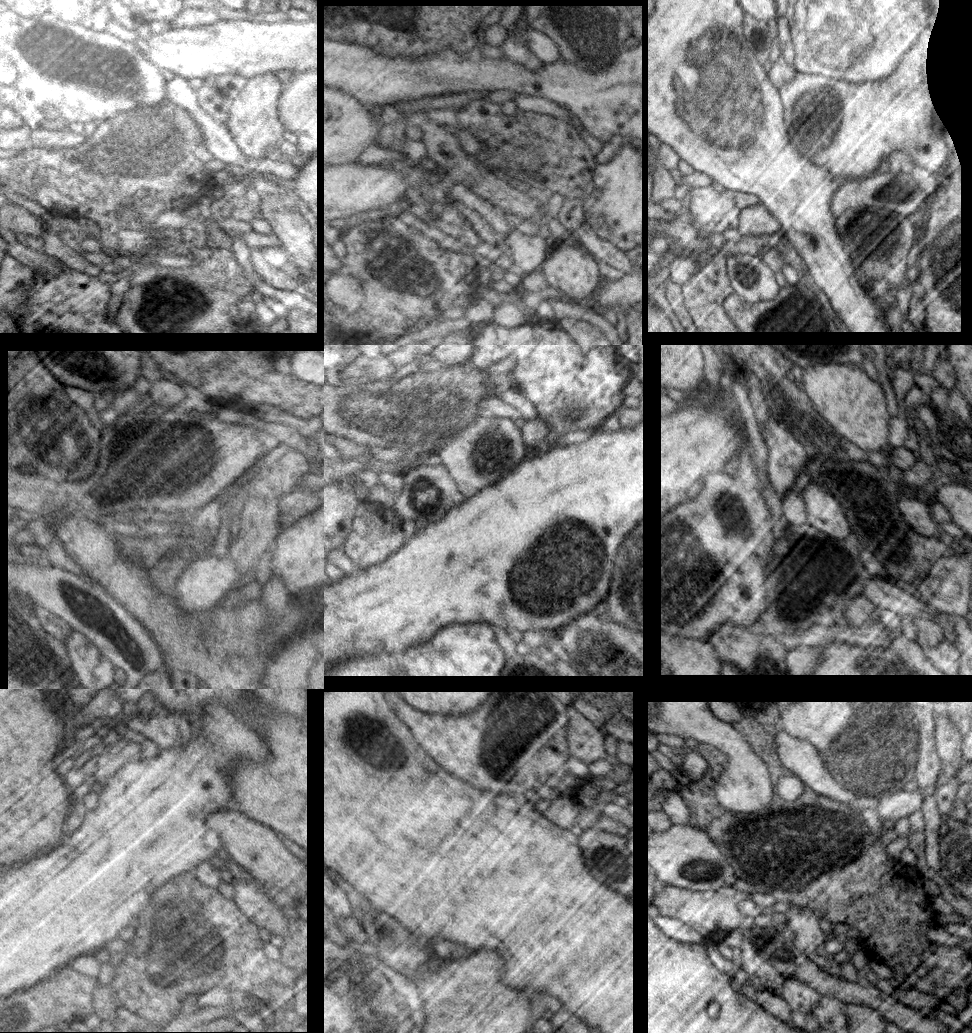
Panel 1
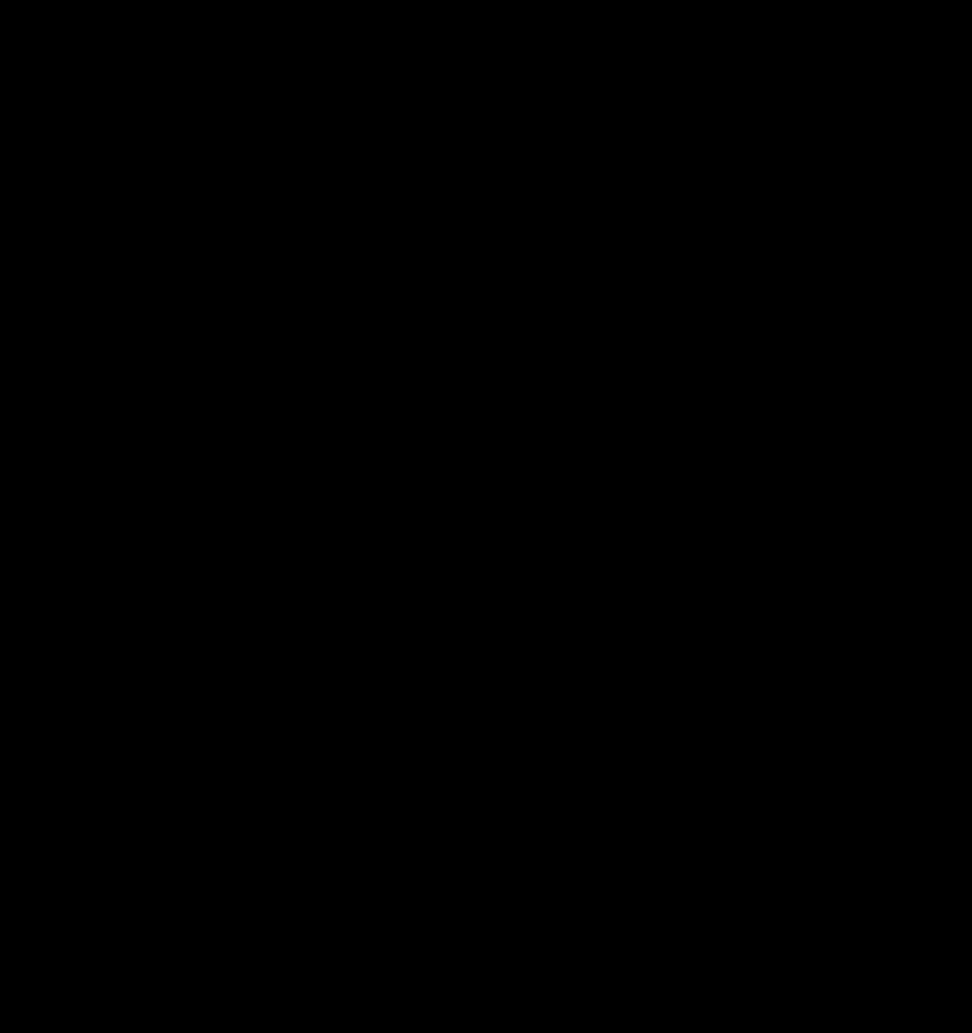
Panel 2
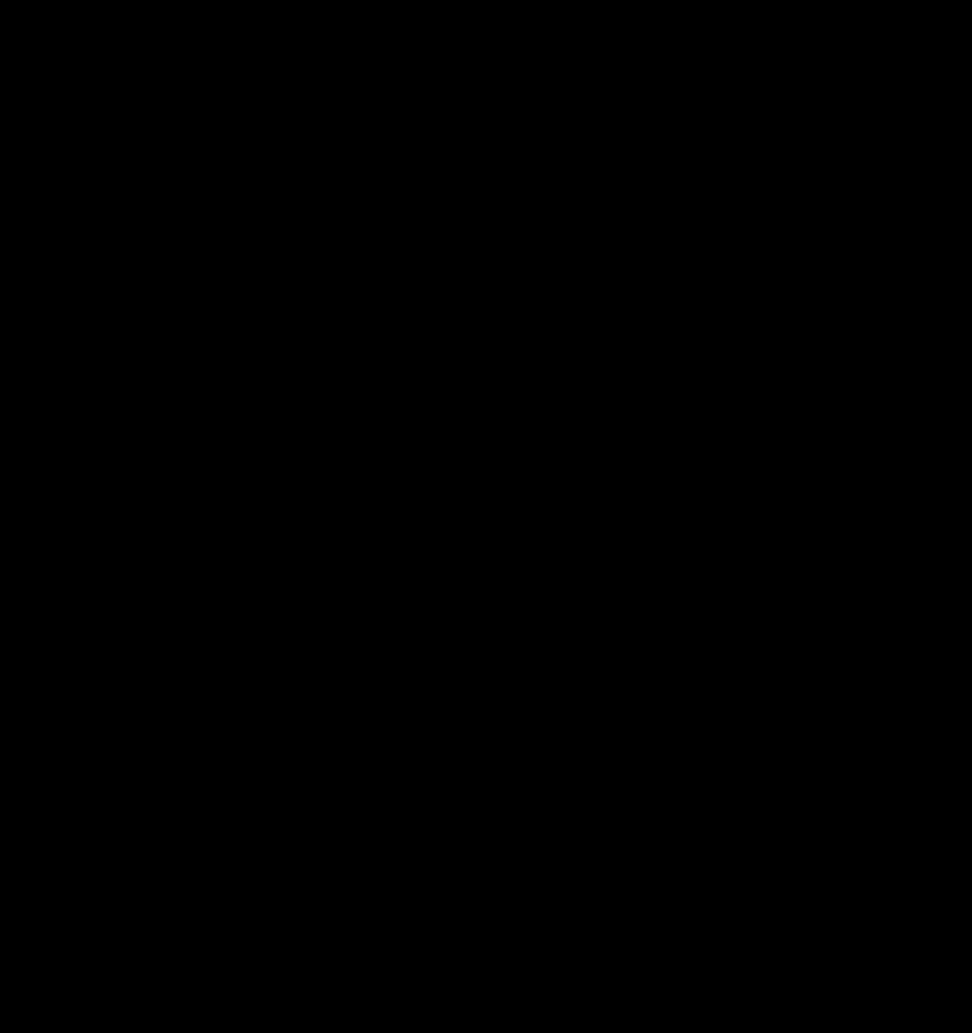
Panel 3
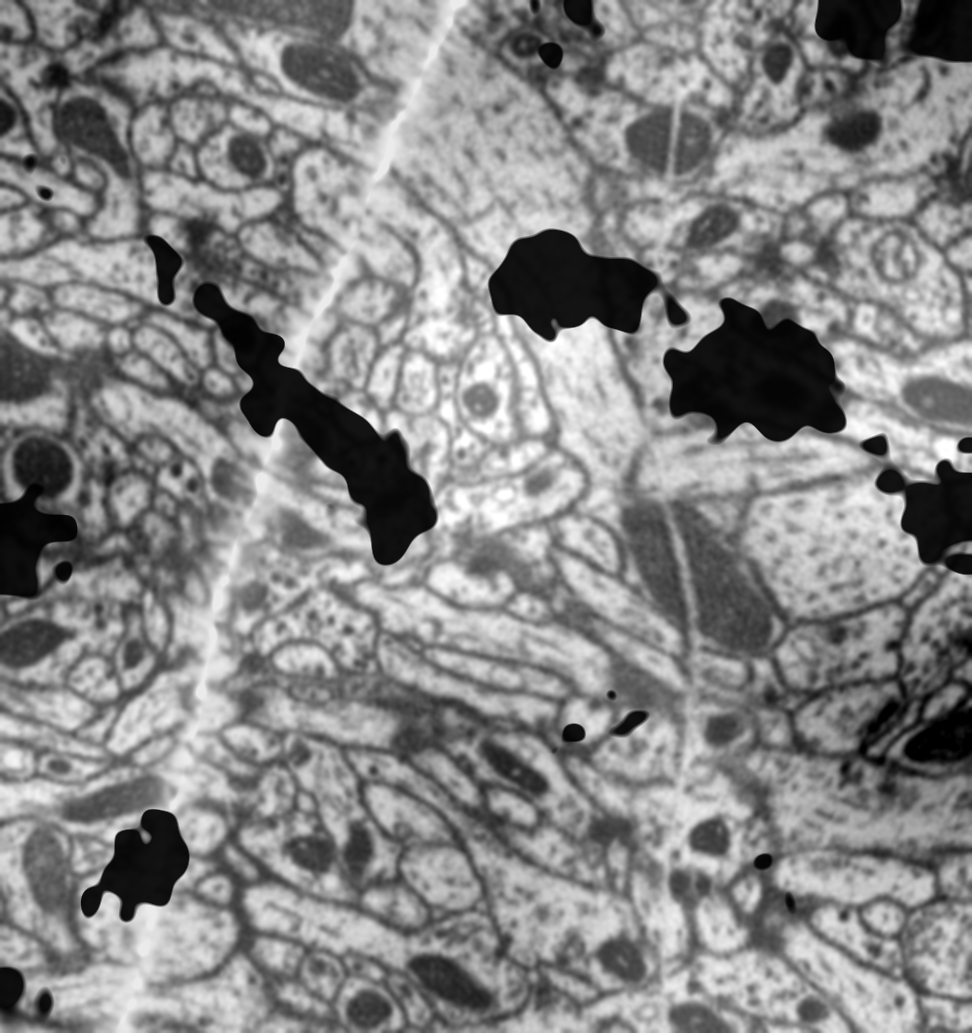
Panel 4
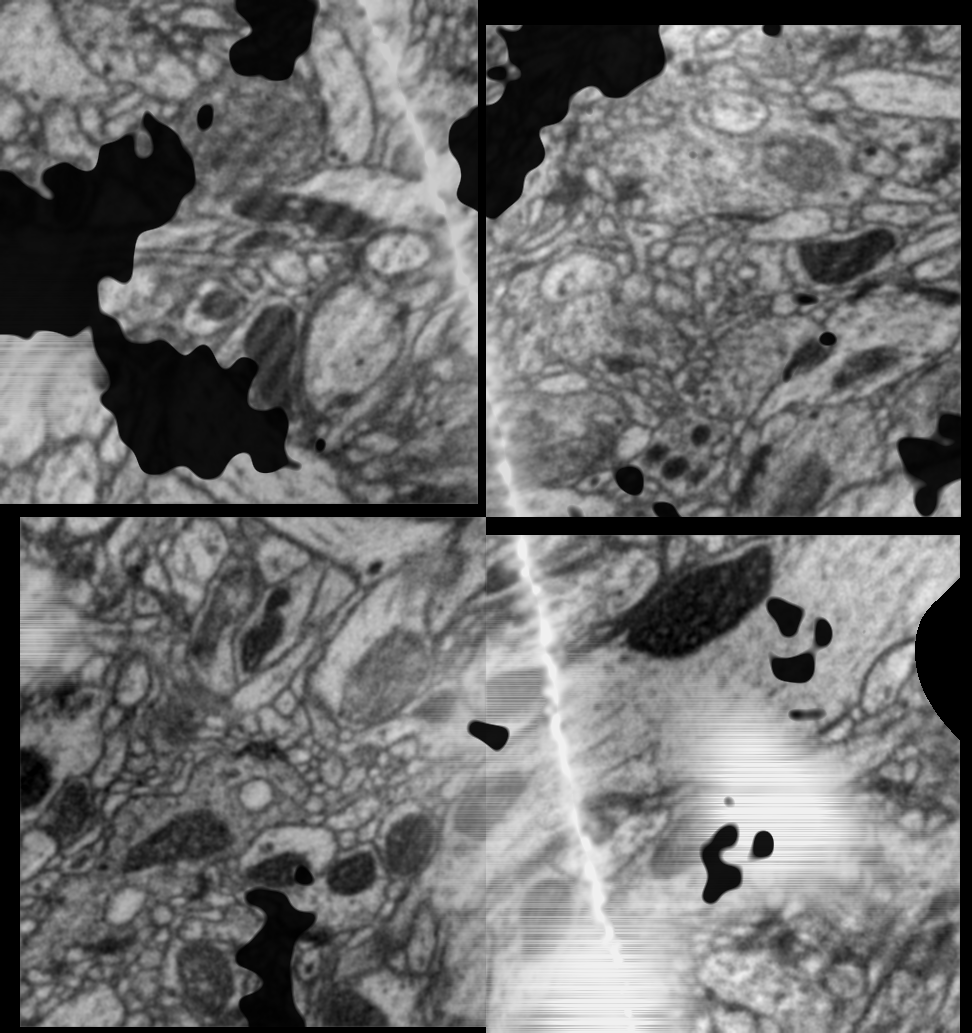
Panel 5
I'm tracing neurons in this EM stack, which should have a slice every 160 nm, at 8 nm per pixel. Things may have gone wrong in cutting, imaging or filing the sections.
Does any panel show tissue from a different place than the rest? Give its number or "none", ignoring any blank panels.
4

